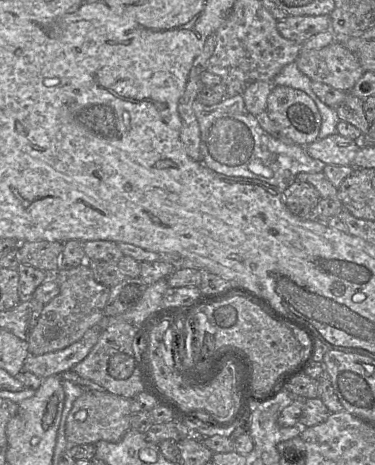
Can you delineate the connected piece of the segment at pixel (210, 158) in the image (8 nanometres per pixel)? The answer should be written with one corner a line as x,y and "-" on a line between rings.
242,94
224,97
215,105
204,105
196,99
193,110
200,128
201,162
216,173
255,179
283,193
297,174
322,172
326,166
309,156
305,147
287,138
277,139
264,131
256,116
246,110

